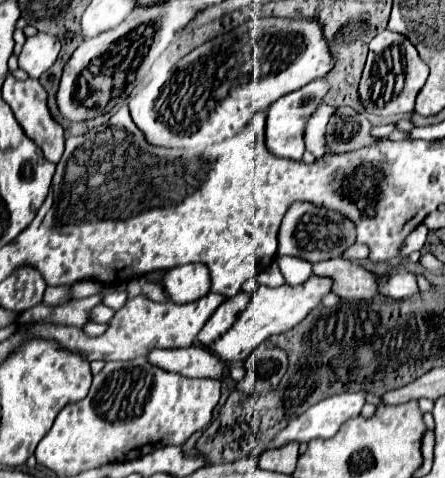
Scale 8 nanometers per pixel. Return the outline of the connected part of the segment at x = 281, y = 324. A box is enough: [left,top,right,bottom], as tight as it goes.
[210,274,332,362]

